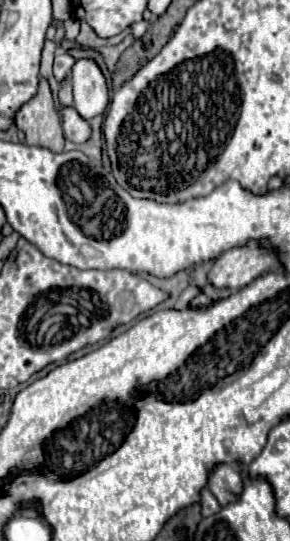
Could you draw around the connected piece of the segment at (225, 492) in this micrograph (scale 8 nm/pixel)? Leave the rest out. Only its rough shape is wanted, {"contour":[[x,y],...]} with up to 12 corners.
{"contour":[[231,464],[209,472],[207,488],[221,506],[241,492],[241,474]]}

